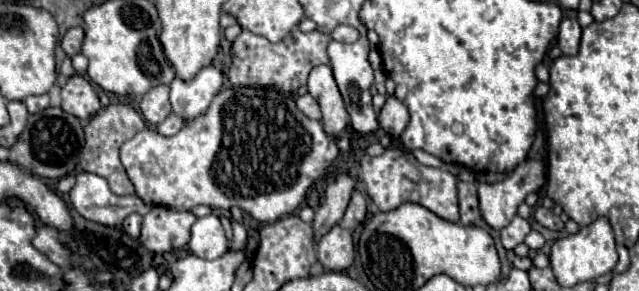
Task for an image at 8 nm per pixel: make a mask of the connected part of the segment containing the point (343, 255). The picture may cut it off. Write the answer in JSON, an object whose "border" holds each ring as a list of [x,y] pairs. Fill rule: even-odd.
{"border":[[[340,225],[332,227],[320,243],[316,243],[316,253],[318,261],[324,265],[328,271],[344,271],[352,265],[354,261],[354,241],[350,231],[342,229]]]}

